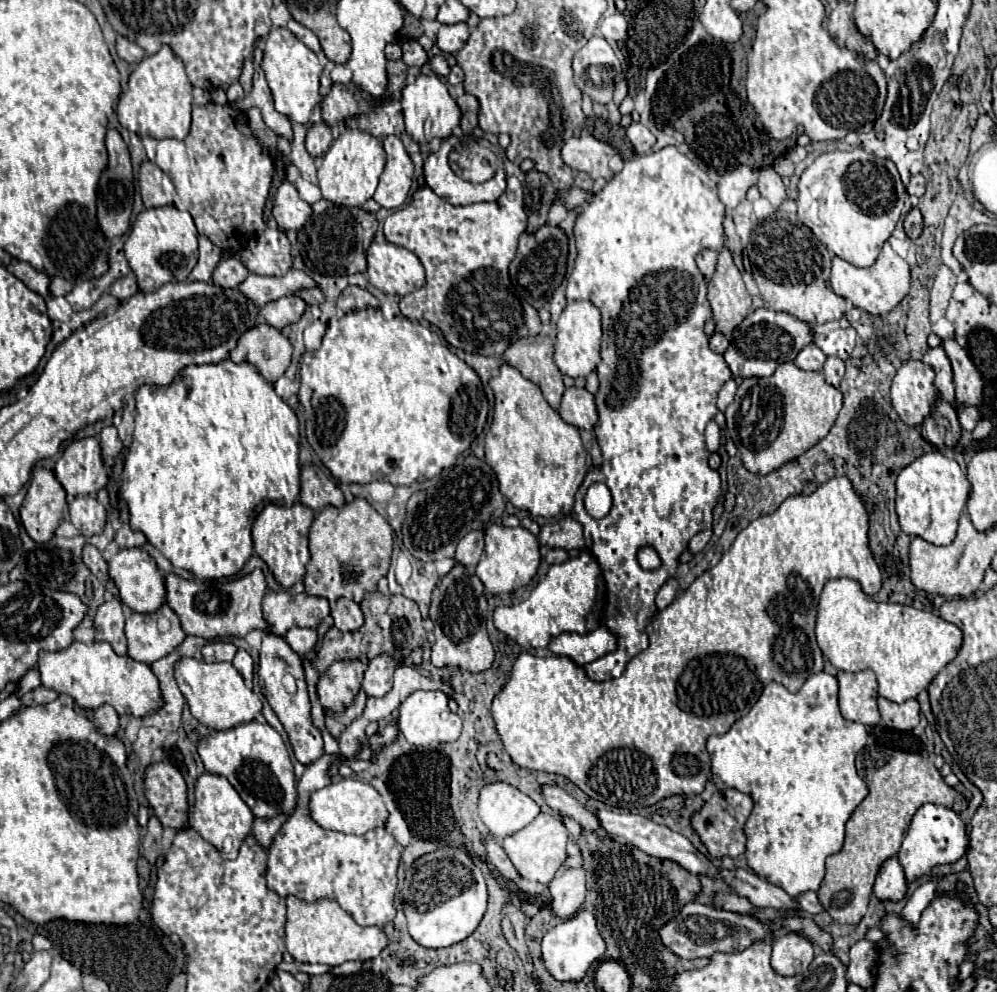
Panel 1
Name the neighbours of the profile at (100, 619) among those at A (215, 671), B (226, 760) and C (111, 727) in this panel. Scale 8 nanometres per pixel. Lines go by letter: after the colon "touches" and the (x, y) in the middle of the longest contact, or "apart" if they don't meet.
A: apart
B: apart
C: apart

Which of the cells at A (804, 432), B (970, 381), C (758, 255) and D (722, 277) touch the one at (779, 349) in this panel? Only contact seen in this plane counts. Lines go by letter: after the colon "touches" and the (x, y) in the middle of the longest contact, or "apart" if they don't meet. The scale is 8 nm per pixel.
A: touches (769, 375)
B: apart
C: touches (786, 313)
D: touches (741, 321)

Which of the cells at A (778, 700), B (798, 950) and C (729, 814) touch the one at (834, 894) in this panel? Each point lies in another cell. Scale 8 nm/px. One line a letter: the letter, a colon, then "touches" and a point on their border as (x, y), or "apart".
A: touches (849, 817)
B: apart
C: apart

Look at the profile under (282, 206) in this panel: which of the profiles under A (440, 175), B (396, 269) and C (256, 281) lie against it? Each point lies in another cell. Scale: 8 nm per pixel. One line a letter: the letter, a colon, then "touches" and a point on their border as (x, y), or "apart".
A: apart
B: apart
C: apart

